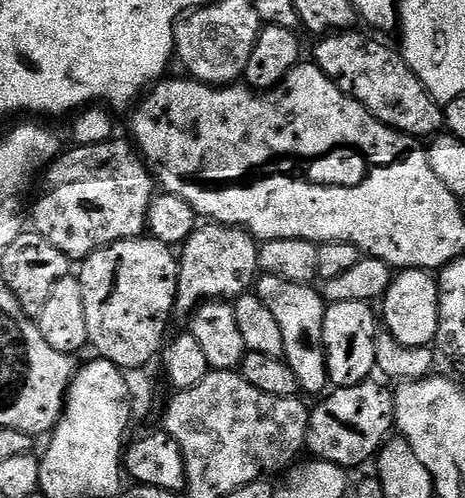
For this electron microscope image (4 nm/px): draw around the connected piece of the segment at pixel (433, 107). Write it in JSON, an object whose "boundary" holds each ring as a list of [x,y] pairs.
{"boundary":[[[335,31],[317,38],[313,64],[324,71],[326,78],[340,91],[355,97],[380,123],[407,133],[409,137],[430,139],[443,132],[444,109],[420,83],[408,67],[401,52],[374,37],[365,37],[359,31]]]}

